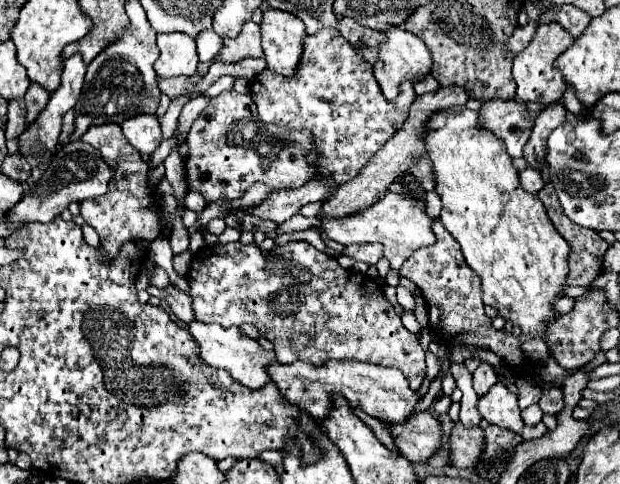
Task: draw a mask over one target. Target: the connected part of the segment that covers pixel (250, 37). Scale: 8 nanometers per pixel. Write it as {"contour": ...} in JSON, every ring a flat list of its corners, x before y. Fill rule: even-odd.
{"contour":[[254,21,244,23,238,37,234,39,224,37,224,47,218,53,218,59,228,63,234,63,246,57,264,57,262,45,260,45,260,25,256,25]]}

